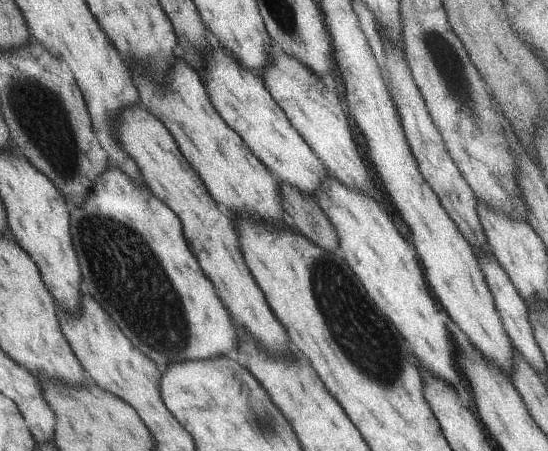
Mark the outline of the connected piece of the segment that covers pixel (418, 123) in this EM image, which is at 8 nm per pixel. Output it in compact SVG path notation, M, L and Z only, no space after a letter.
M377 27L377 30L381 36L381 43L385 54L385 67L389 71L389 79L391 79L393 87L397 89L396 101L394 103L400 113L402 128L404 129L412 154L417 160L421 175L436 193L448 216L451 217L459 231L462 232L473 249L475 249L475 253L489 254L491 256L491 251L486 245L485 234L479 223L478 199L475 193L473 193L471 186L465 181L457 164L451 159L441 132L432 120L425 100L413 79L404 51L399 46L394 46L387 38L383 38L383 33L379 31L379 27Z

